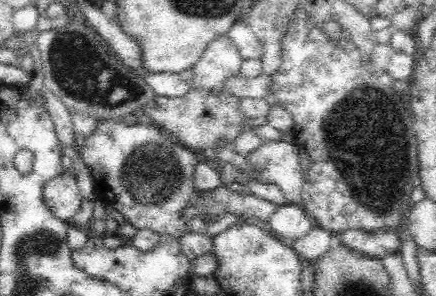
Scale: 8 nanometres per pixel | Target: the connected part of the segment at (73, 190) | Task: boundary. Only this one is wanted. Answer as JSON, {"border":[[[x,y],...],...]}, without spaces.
{"border":[[[66,172],[44,186],[44,202],[58,220],[72,222],[84,202],[78,180],[72,176],[72,172]]]}

